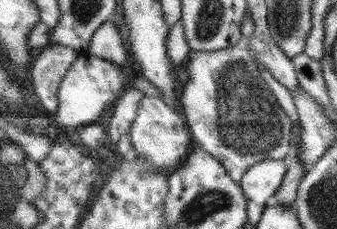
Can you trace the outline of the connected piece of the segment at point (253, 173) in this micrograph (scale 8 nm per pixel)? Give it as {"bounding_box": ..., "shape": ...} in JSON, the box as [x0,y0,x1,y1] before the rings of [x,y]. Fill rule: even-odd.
{"bounding_box":[240,160,286,204],"shape":[[[265,160],[252,165],[240,179],[240,185],[250,201],[271,204],[286,173],[284,161]]]}

